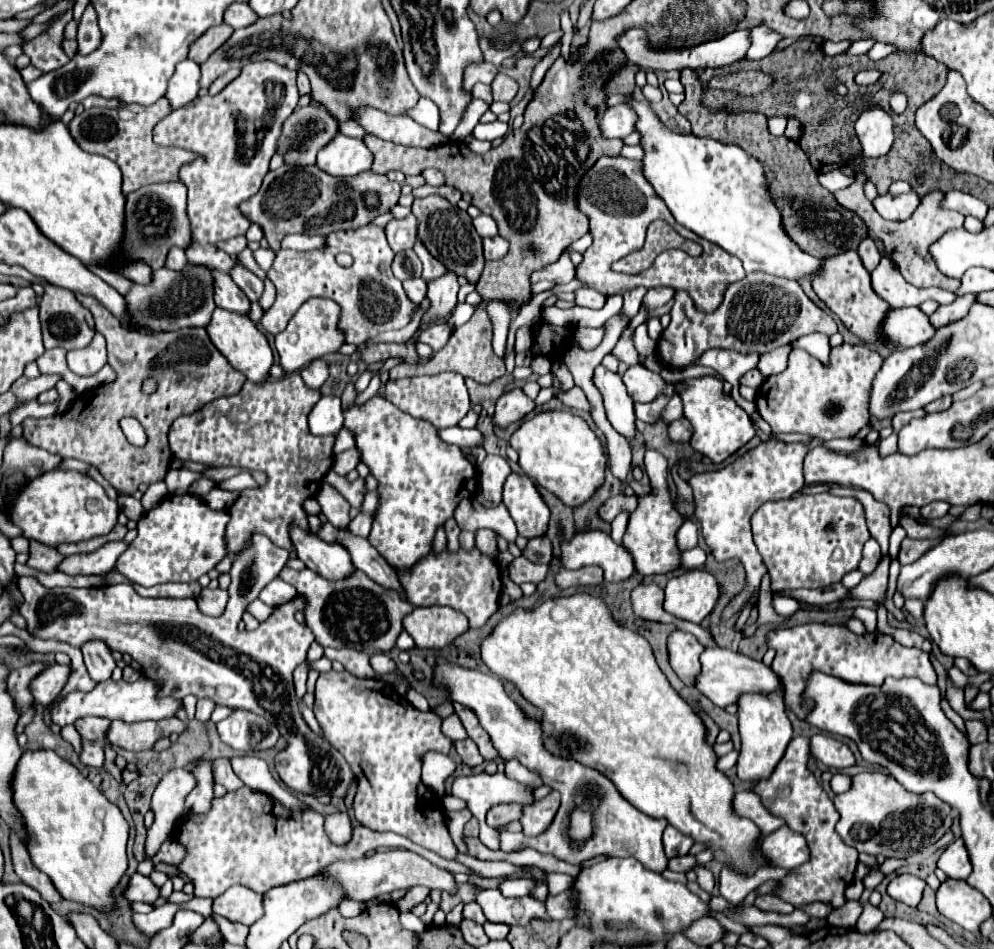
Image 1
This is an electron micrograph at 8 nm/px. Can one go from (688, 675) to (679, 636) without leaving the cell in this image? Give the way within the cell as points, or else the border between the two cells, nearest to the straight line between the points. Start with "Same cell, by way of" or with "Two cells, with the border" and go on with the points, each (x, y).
Same cell, by way of (679, 656)

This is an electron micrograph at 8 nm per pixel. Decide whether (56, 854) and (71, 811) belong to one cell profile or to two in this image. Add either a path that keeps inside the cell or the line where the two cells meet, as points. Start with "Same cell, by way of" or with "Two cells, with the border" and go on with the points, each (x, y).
Same cell, by way of (67, 833)

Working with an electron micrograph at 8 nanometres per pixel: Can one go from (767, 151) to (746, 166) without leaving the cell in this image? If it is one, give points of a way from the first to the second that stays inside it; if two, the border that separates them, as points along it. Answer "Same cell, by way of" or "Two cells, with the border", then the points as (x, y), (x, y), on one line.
Two cells, with the border (701, 137), (716, 139), (720, 143), (739, 145), (752, 157), (759, 159), (767, 171), (767, 180), (780, 210)

